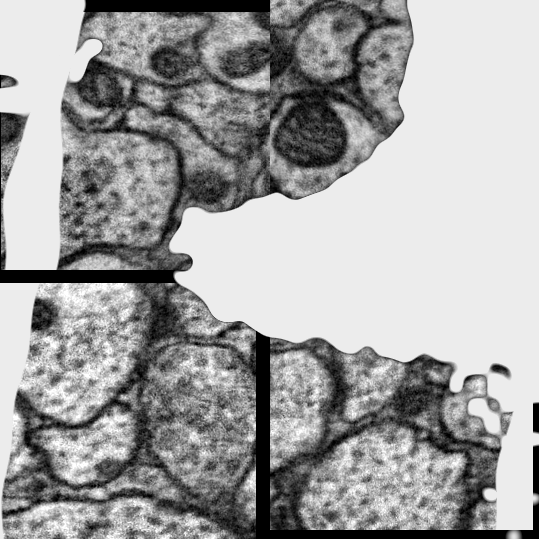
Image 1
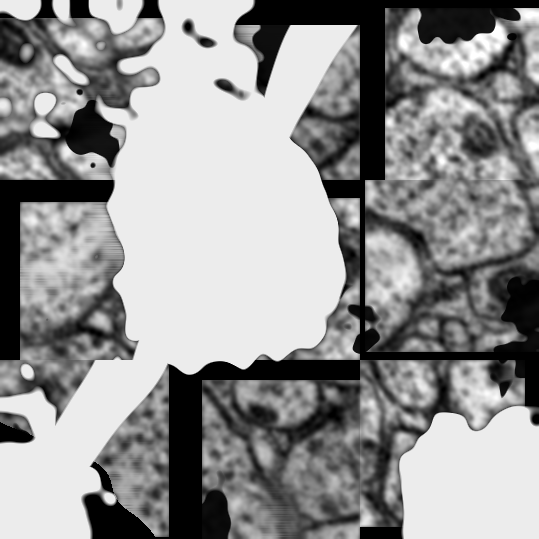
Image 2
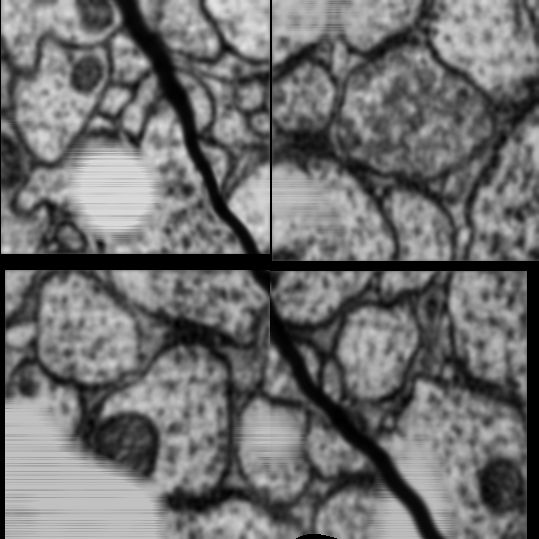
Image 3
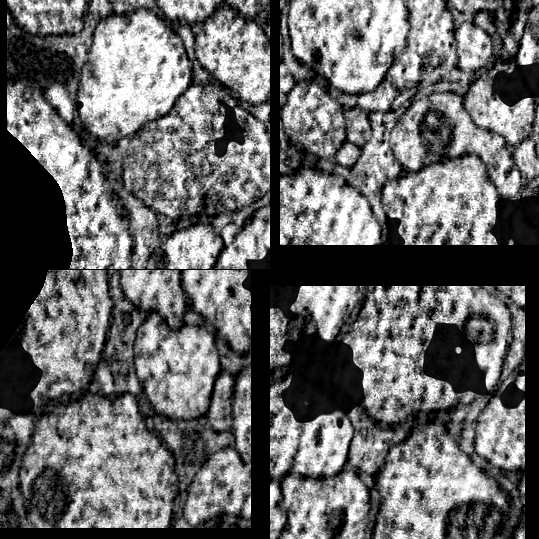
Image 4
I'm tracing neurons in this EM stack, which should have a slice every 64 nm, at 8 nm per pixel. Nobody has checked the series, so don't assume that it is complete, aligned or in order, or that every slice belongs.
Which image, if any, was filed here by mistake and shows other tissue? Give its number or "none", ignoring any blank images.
none

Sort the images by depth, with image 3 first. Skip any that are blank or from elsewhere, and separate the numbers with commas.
3, 1, 4, 2

